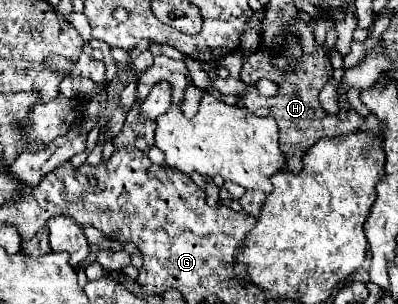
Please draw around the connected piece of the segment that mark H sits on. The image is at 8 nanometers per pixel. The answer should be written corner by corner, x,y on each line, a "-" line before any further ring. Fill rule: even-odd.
295,20
295,22
291,24
291,30
287,30
287,32
293,32
293,34
297,34
297,36
301,38
303,58
297,62
297,68
295,68
293,72
279,72
279,70
275,70
275,68
269,64
269,50
257,50
257,52
249,54
249,56
245,58
245,62
243,62
243,68
241,68
241,80
243,80
245,84
249,84
249,90
243,94
243,104
245,104
245,108
247,108
251,114
255,114
255,116
273,116
273,118
277,120
281,152
285,154
285,160
287,160
285,170
297,170
297,172
299,172
299,170
301,170
301,158
303,158
303,154
307,152
307,148
311,148
311,144
315,144
317,140
321,140
321,138
325,138
325,136
341,136
341,134
357,132
357,130
361,128
361,124
363,124
363,118
361,118
355,110
351,110
347,104
345,104
345,108
343,108
337,116
335,116
335,114
329,114
329,112
325,112
325,110
321,108
317,96
319,96
321,88
327,84
327,80
329,80
329,76
331,76
331,70
333,70
333,68
331,68
331,62
329,62
325,50
315,42
313,30
311,30
311,26
309,26
307,22
-
261,78
269,78
269,80
277,82
277,84
279,84
279,94
273,96
273,98
263,98
263,96
259,96
253,86
255,86
255,82
261,80

